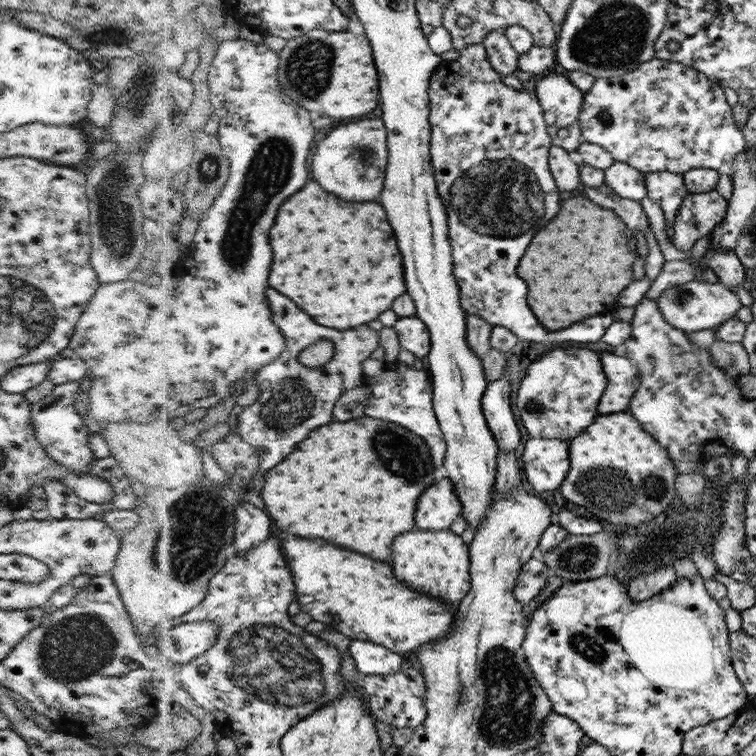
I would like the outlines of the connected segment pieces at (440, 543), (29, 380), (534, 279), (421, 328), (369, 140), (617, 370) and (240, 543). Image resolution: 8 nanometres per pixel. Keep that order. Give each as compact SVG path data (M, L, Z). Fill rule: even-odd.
M450 529L412 530L400 536L396 540L394 566L402 582L434 598L442 598L450 606L457 607L471 590L470 546L462 535L456 535Z
M56 359L40 362L40 364L18 366L10 370L10 373L4 374L1 378L1 389L10 394L24 394L29 388L38 386L47 379L54 360Z
M564 196L562 204L564 210L560 210L560 218L554 218L552 226L544 226L544 230L536 234L536 242L528 246L528 254L524 254L524 262L520 262L520 274L528 278L528 302L532 302L532 310L540 314L540 322L544 322L548 330L568 328L574 322L612 308L618 294L636 282L636 262L640 262L640 238L636 238L636 230L626 228L615 211L588 197Z
M401 317L395 326L400 333L404 349L417 358L426 357L431 352L431 333L423 319L418 317Z
M383 117L334 128L318 143L317 150L312 170L316 174L316 180L328 192L352 202L372 202L382 196L391 157L389 130Z
M609 352L601 354L600 358L604 360L604 370L608 370L606 372L608 394L604 394L604 402L600 402L600 414L629 410L631 399L641 385L639 369L631 359Z
M242 501L237 508L237 556L246 555L272 536L272 518L250 502Z

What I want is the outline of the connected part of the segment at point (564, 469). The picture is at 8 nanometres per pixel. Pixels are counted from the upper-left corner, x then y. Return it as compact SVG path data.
M530 437L522 458L527 480L539 492L556 490L570 472L568 444L562 440Z

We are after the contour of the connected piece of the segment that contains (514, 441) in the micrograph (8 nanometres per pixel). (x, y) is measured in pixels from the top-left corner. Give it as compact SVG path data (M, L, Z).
M503 375L490 381L482 397L482 410L499 450L514 450L520 444L520 430L510 414L510 382Z

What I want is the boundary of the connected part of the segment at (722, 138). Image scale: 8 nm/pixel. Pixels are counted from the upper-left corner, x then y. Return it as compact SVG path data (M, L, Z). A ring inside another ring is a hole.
M654 57L648 62L643 62L636 70L627 72L624 76L610 76L607 78L596 78L592 88L587 92L583 108L579 114L580 126L582 126L582 141L586 141L601 147L604 147L615 161L628 163L630 166L636 167L636 170L647 173L655 172L671 172L683 174L694 169L714 169L720 173L725 172L731 166L731 162L737 154L745 151L748 145L747 138L743 130L738 128L734 118L732 118L732 110L728 106L728 100L720 88L720 84L712 84L712 80L702 71L698 71L695 67L684 66L680 62L663 61Z

